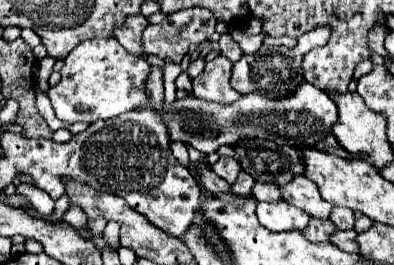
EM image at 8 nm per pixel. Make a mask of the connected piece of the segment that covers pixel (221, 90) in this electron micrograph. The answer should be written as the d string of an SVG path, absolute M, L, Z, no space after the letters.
M217 55L215 59L207 61L205 69L193 79L193 95L203 101L217 101L221 105L235 103L241 99L229 79L231 79L233 63L225 55Z

